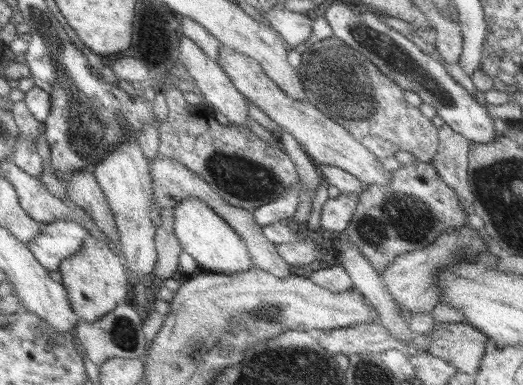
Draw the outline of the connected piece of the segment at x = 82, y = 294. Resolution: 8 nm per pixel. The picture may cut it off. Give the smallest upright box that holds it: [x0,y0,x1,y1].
[56,235,131,321]

